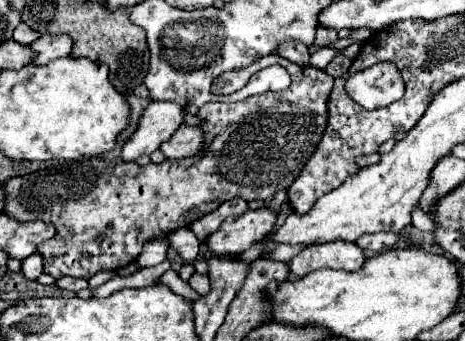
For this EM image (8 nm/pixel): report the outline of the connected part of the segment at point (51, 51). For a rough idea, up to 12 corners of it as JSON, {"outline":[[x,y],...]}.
{"outline":[[43,34],[31,44],[35,64],[71,54],[65,34]]}

